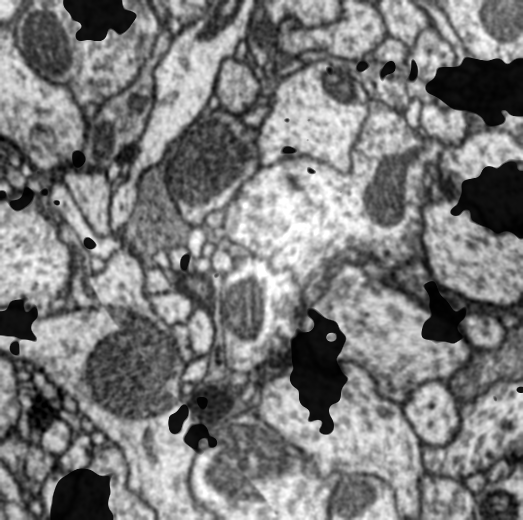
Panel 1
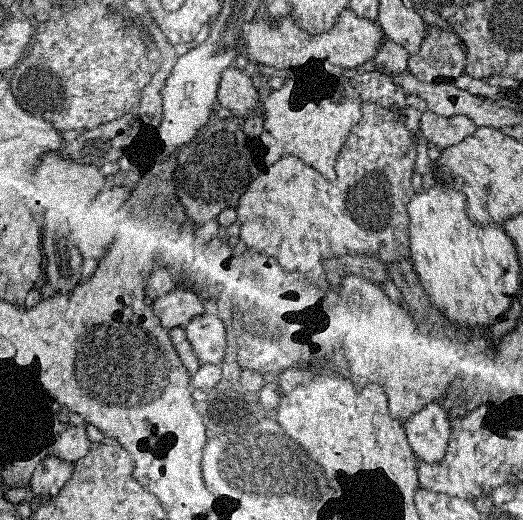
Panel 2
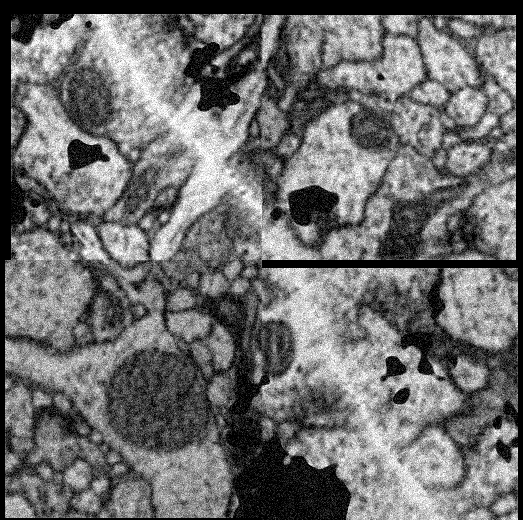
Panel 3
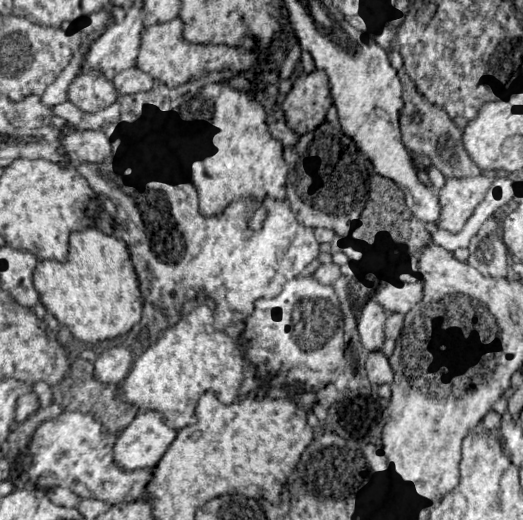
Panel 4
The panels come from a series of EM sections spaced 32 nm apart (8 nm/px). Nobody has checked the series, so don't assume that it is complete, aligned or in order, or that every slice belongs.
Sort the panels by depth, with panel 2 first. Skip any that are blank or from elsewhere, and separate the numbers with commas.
2, 1, 4, 3

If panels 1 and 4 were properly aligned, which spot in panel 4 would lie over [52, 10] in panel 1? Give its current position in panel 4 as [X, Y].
[500, 37]

